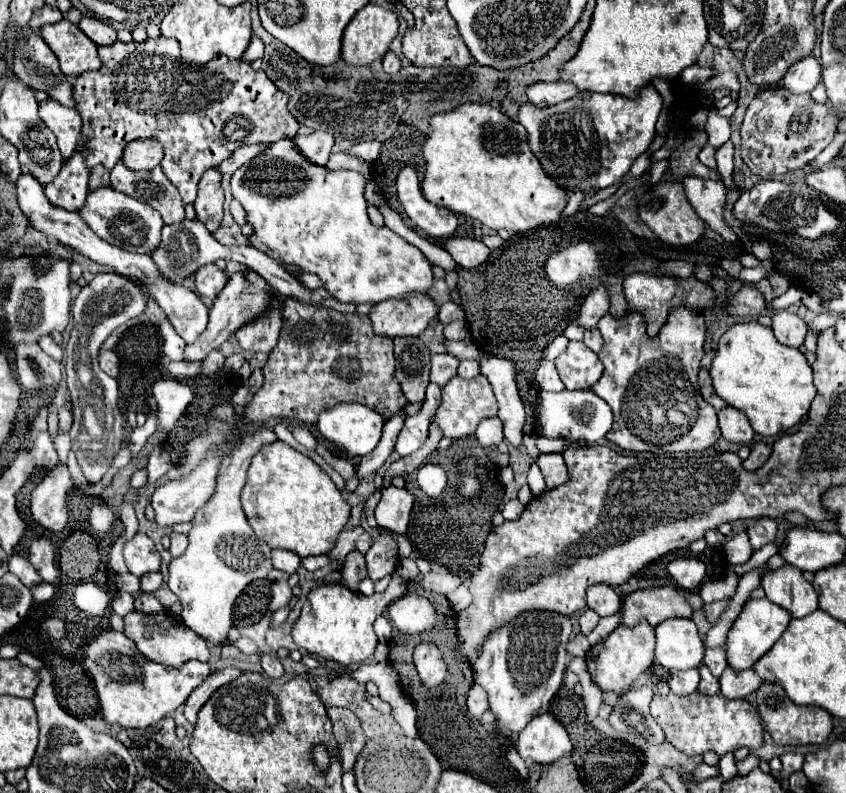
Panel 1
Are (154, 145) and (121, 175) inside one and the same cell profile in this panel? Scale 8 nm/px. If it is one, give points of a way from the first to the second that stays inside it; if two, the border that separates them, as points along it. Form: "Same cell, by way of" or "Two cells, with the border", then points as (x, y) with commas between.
Two cells, with the border (121, 159), (124, 161), (125, 165), (128, 165), (128, 168), (131, 168), (135, 171), (152, 171), (156, 166), (161, 165)

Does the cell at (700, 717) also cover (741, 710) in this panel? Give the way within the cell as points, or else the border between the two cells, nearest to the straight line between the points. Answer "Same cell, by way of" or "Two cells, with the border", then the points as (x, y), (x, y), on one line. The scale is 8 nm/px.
Same cell, by way of (735, 729)

